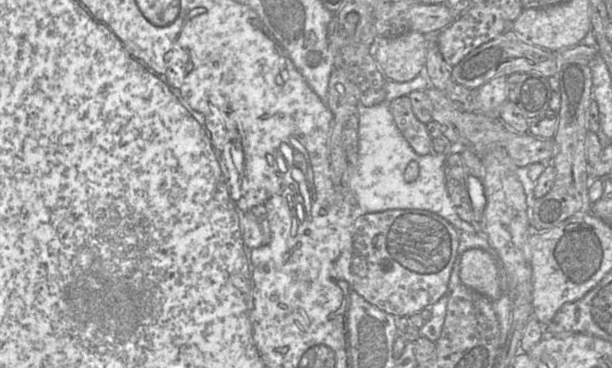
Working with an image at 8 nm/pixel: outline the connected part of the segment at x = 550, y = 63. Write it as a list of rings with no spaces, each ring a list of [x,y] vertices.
[[[513,30],[505,31],[495,39],[479,46],[452,68],[453,81],[469,89],[478,89],[496,76],[510,76],[514,73],[537,72],[544,77],[558,73],[558,59],[555,52],[535,46],[522,39]]]

